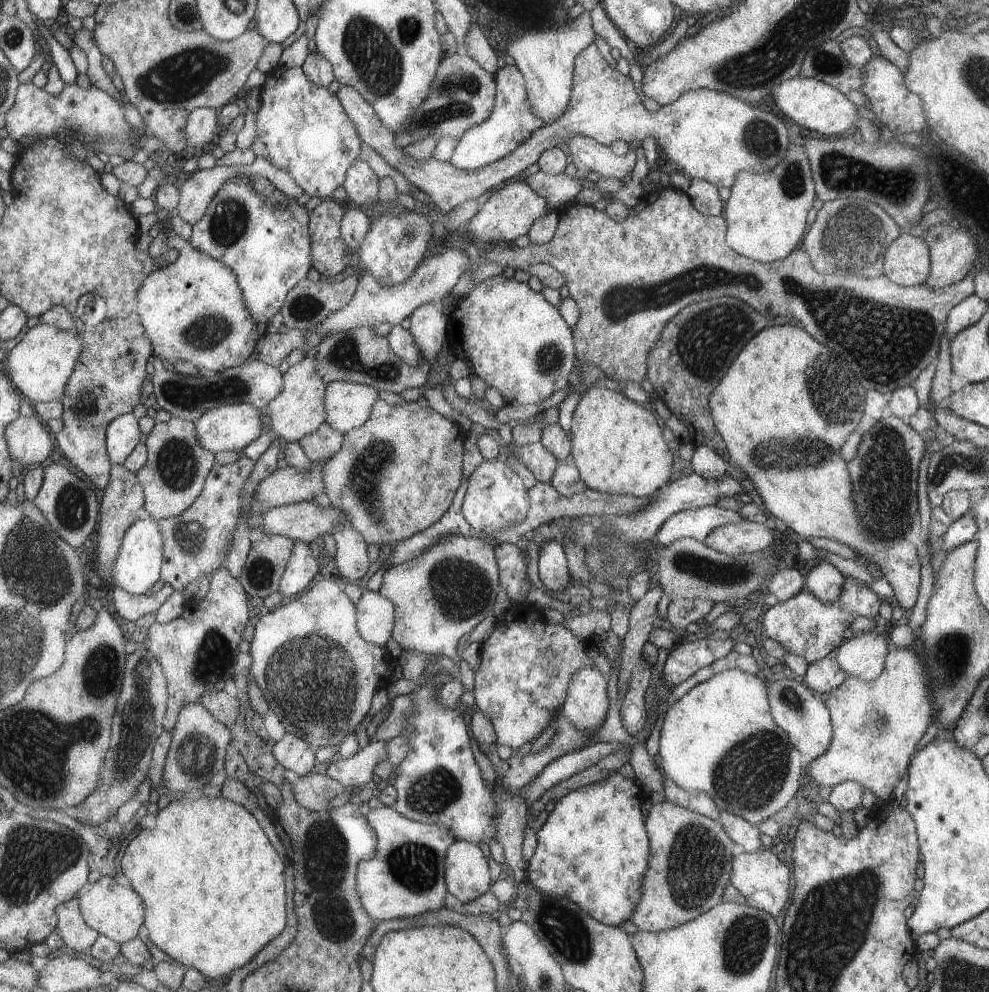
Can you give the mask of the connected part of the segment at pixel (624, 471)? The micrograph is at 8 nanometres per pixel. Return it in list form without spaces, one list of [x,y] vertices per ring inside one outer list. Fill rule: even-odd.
[[[601,384],[589,387],[578,400],[567,435],[571,441],[569,461],[591,490],[644,498],[663,486],[671,474],[671,454],[653,414]]]

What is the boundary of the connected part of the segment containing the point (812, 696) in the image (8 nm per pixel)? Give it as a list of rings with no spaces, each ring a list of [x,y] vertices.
[[[783,677],[781,680],[769,682],[770,711],[777,725],[788,734],[789,740],[796,746],[801,756],[807,760],[815,760],[823,756],[832,744],[832,720],[825,705],[824,695],[813,692],[812,689]]]

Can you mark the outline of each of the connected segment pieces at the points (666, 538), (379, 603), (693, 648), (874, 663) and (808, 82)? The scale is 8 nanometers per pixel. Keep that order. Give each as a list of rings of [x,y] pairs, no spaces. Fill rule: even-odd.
[[[716,505],[683,509],[674,512],[653,536],[658,545],[671,544],[677,538],[692,538],[702,541],[711,530],[730,522],[747,522],[737,512]]]
[[[362,588],[356,606],[356,626],[360,636],[369,643],[385,647],[394,621],[393,603],[378,592]]]
[[[704,638],[689,642],[681,640],[667,654],[660,674],[661,680],[673,688],[703,666],[710,666],[728,655],[735,643],[731,638]]]
[[[876,628],[861,631],[835,648],[832,658],[839,668],[849,677],[860,677],[861,680],[873,680],[884,671],[885,664],[885,632],[877,632]]]
[[[798,74],[773,88],[773,100],[779,108],[779,114],[784,114],[791,121],[793,128],[801,126],[821,136],[839,136],[843,132],[850,132],[855,128],[855,120],[858,118],[857,106],[851,104],[844,93],[839,92],[832,85],[823,84],[812,78],[800,77]]]

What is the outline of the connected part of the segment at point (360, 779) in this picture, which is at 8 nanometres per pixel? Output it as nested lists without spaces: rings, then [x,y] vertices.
[[[389,740],[369,741],[365,748],[355,752],[351,758],[334,757],[316,770],[331,780],[337,780],[344,787],[351,786],[356,790],[365,787],[370,780],[375,780],[375,766],[387,761],[388,742]]]

